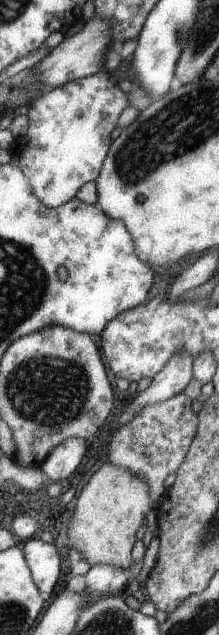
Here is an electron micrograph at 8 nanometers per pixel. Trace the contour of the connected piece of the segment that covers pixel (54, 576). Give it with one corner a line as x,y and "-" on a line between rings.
28,539
21,545
28,550
28,562
32,562
31,573
36,574
36,582
40,582
39,590
54,595
53,590
60,578
60,554
56,546
42,539

